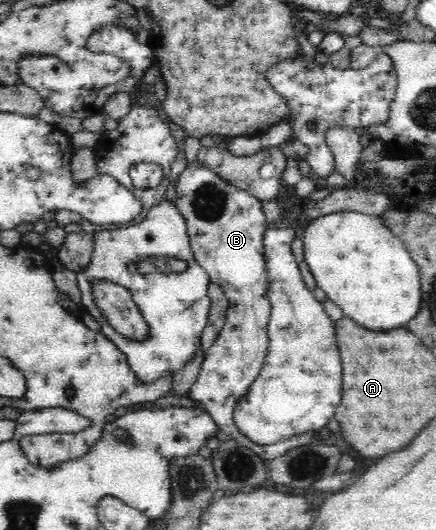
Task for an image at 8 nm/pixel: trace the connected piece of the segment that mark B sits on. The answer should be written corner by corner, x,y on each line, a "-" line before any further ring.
196,160
188,163
179,176
175,205
185,218
195,259
209,274
210,281
222,287
230,304
224,326
208,348
196,382
189,388
189,398
197,400
221,430
266,462
292,448
318,442
316,435
306,432
282,443
256,444
245,437
234,422
234,408
248,394
250,384
262,371
269,346
271,304
266,295
268,275
263,247
268,221
262,203

